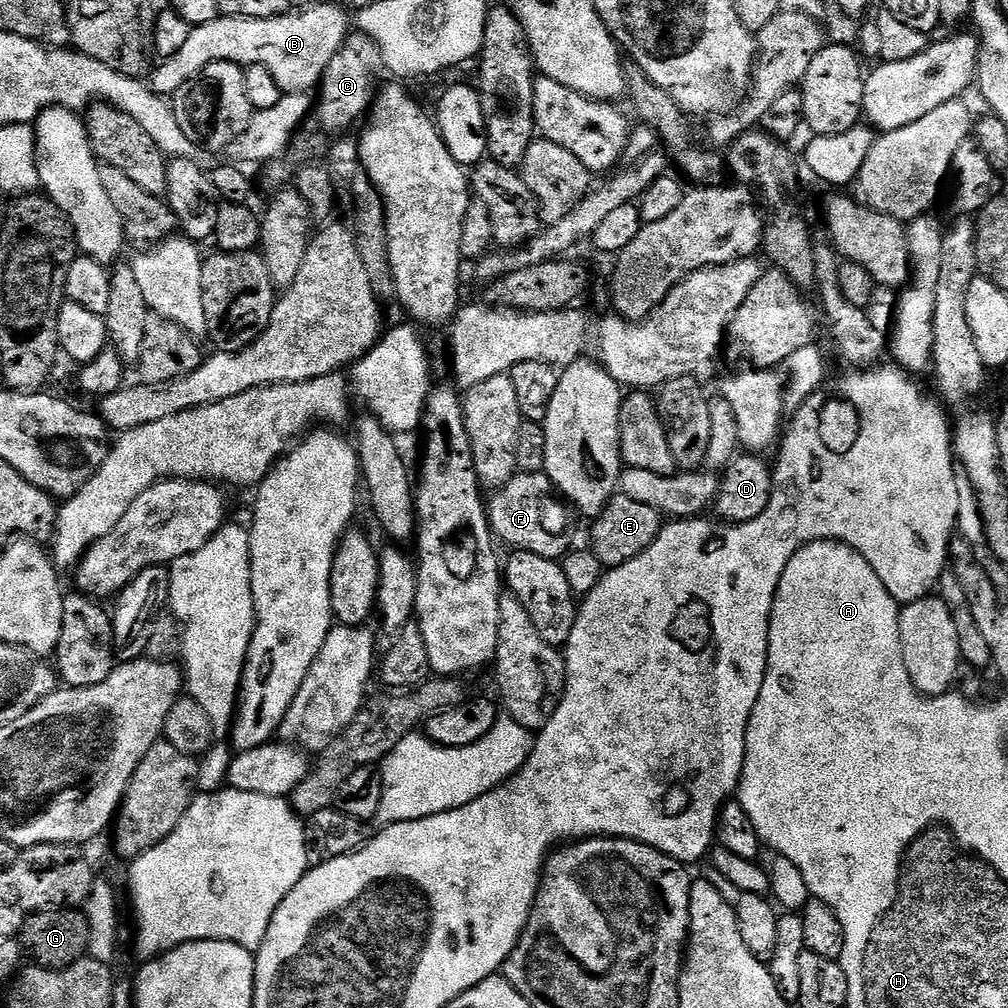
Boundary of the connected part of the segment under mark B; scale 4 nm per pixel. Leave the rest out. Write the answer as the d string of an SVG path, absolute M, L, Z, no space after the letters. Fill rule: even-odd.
M309 3L299 10L285 12L282 16L250 18L249 16L221 14L216 17L214 22L195 25L190 38L186 38L182 50L178 50L178 54L173 56L163 57L159 61L160 65L153 70L152 80L150 79L152 91L157 92L159 96L171 98L176 95L179 88L186 86L186 82L190 78L194 78L203 68L219 60L229 60L231 64L241 66L249 64L266 66L266 70L270 70L270 74L274 74L281 89L288 94L304 94L309 91L307 88L315 89L320 83L320 75L324 73L324 68L330 62L330 58L334 58L334 54L338 54L338 50L344 45L344 40L350 35L350 27L348 28L349 13L341 8L339 3L311 4Z

